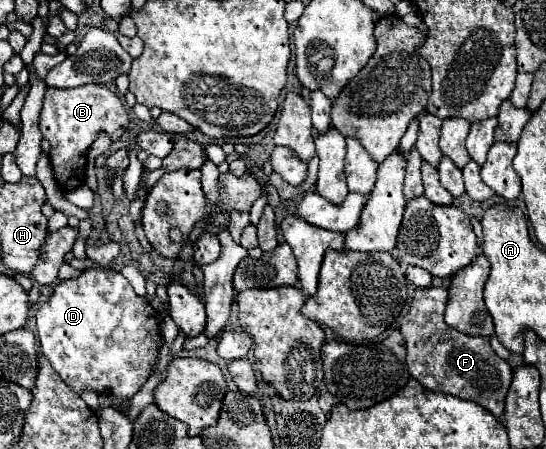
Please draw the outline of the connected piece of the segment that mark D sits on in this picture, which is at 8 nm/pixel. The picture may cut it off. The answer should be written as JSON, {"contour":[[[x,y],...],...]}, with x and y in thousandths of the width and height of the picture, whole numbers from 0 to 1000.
{"contour":[[[156,599],[137,621],[119,621],[101,635],[97,657],[68,693],[68,742],[75,759],[75,786],[93,804],[108,840],[141,875],[178,871],[203,875],[211,884],[214,911],[229,915],[240,884],[269,853],[273,835],[284,826],[291,777],[299,751],[291,737],[291,702],[269,675],[266,661],[255,661],[236,626],[207,599]]]}

